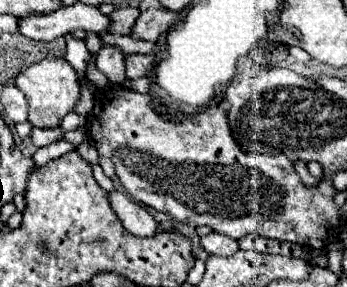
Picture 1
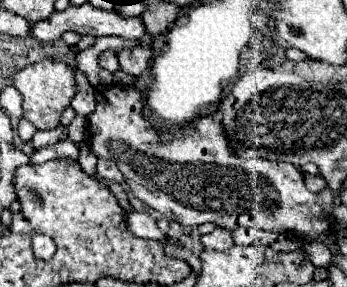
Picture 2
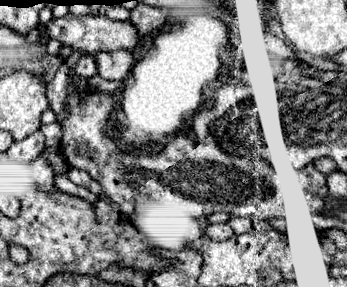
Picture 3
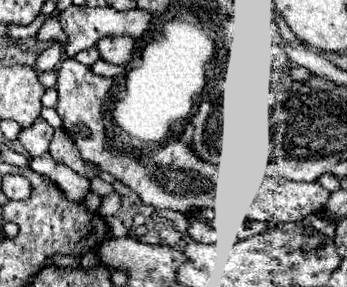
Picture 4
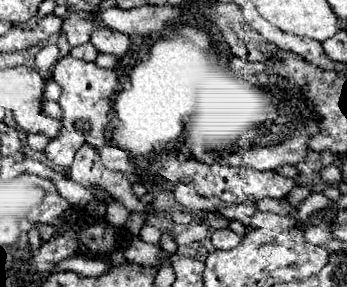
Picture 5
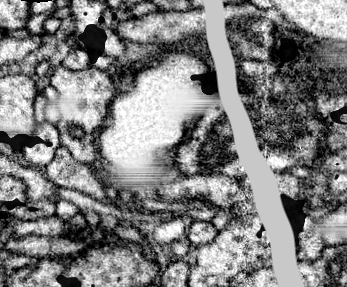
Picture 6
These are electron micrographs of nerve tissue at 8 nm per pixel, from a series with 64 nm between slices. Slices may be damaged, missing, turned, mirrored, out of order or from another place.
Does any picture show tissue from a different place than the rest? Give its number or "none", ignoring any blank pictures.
none

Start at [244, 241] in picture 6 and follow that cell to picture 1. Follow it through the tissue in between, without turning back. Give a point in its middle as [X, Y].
[246, 268]

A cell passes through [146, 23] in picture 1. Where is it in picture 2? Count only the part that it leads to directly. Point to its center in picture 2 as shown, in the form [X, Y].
[160, 15]

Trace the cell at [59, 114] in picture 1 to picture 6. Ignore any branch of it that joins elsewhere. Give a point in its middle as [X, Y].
[11, 100]

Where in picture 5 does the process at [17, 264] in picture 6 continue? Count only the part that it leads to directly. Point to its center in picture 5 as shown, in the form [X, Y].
[89, 267]

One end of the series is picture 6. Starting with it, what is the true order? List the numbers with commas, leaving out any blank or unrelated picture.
6, 5, 4, 3, 2, 1

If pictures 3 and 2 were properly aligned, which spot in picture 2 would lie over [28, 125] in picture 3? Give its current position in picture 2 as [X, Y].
[50, 116]

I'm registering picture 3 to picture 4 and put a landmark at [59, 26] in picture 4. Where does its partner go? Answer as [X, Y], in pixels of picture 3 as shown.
[54, 35]

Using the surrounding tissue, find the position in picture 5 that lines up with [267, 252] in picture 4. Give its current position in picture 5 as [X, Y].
[265, 254]

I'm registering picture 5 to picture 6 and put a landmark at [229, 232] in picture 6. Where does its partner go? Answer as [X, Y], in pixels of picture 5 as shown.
[251, 235]

